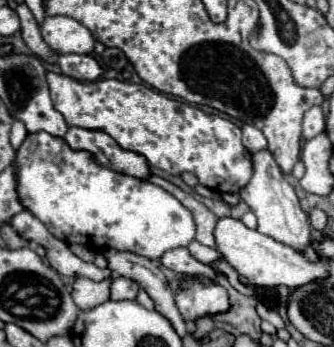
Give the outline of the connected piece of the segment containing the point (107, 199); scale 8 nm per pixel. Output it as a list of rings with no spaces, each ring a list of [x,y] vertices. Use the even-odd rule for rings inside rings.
[[[46,132],[28,134],[18,148],[16,168],[20,202],[66,244],[108,246],[158,260],[166,250],[188,246],[194,240],[192,212],[172,194],[146,180],[98,166],[88,152],[72,152],[62,138],[56,140]]]

